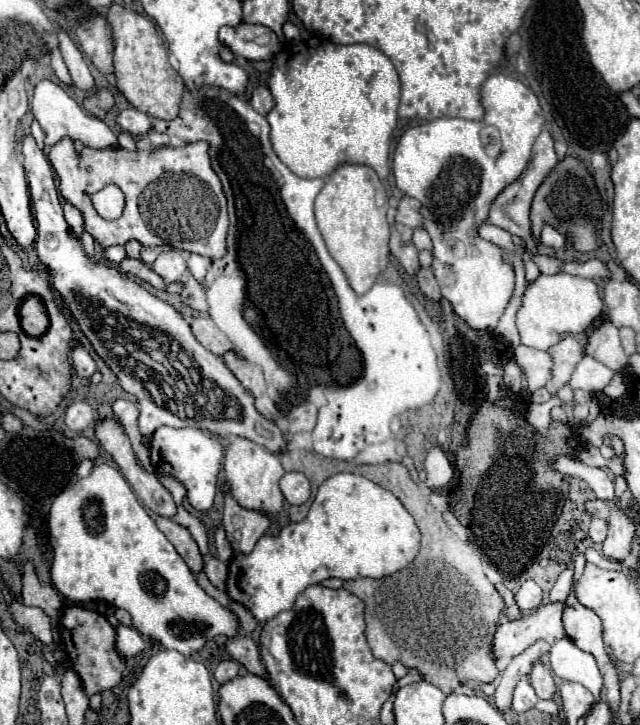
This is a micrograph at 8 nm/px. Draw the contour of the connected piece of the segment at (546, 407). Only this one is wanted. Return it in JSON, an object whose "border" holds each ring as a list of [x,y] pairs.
{"border":[[[552,397],[547,403],[531,403],[529,409],[527,409],[527,423],[531,423],[533,431],[537,435],[545,435],[547,429],[549,429],[549,423],[551,423],[551,417],[549,417],[549,411],[551,407],[559,406],[559,398]]]}

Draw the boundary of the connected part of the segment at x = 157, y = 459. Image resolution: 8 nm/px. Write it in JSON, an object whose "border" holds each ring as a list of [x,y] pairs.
{"border":[[[159,427],[153,433],[151,441],[151,463],[157,471],[175,477],[187,487],[189,503],[199,509],[207,511],[213,505],[215,497],[215,485],[217,485],[217,473],[223,459],[223,447],[217,441],[217,437],[207,435],[201,429],[173,429],[173,427]]]}

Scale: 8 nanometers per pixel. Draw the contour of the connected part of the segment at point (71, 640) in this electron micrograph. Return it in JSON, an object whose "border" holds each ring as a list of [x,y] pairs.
{"border":[[[69,605],[61,611],[59,627],[61,627],[65,653],[71,661],[71,667],[81,677],[81,685],[83,685],[83,691],[87,697],[101,693],[105,689],[113,689],[115,685],[121,683],[125,659],[117,653],[115,629],[107,621],[107,617],[103,617],[95,611],[89,611],[85,607],[79,607],[79,605]]]}

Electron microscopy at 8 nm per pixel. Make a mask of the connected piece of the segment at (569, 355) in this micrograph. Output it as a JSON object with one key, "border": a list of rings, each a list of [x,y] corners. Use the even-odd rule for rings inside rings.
{"border":[[[567,335],[549,349],[549,355],[553,359],[553,367],[545,389],[555,395],[563,385],[569,383],[575,365],[583,359],[583,345],[573,335]]]}

